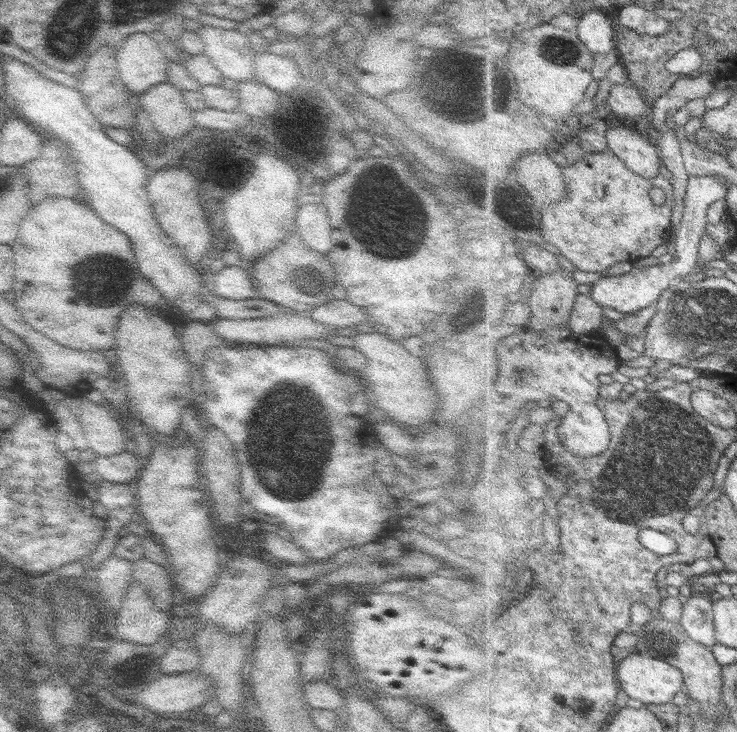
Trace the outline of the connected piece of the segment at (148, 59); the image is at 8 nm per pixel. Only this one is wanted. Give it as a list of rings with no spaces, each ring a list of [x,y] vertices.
[[[151,33],[131,34],[117,49],[116,66],[124,84],[138,96],[143,95],[149,88],[168,80],[168,67],[173,55],[167,55],[162,50],[162,44],[152,38]]]

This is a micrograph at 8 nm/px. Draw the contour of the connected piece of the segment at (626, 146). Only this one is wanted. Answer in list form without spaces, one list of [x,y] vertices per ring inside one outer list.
[[[631,124],[609,128],[607,133],[611,152],[618,155],[636,174],[656,178],[661,174],[663,158],[654,137],[646,138]]]

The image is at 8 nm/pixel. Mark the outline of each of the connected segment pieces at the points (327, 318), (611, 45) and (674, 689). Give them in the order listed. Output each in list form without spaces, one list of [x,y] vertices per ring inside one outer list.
[[[336,297],[332,302],[316,306],[309,314],[315,321],[337,329],[356,327],[367,320],[366,310],[356,306],[346,297]]]
[[[591,10],[580,14],[578,36],[594,55],[617,54],[617,28],[606,12]]]
[[[633,654],[619,664],[623,690],[645,704],[668,704],[686,689],[685,674],[664,659]]]

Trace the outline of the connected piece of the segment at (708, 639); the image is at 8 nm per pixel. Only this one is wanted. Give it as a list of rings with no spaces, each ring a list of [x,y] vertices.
[[[697,590],[695,595],[685,604],[682,626],[696,641],[704,643],[711,649],[717,642],[715,623],[715,602],[703,596],[703,590]]]

